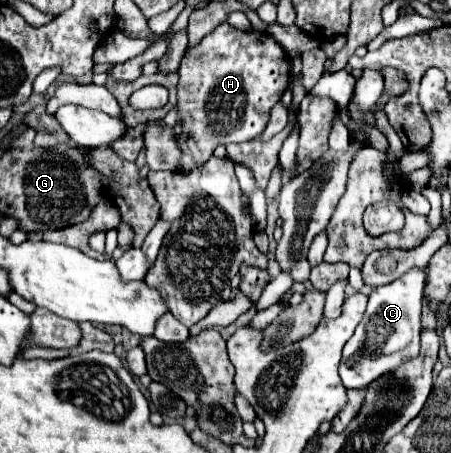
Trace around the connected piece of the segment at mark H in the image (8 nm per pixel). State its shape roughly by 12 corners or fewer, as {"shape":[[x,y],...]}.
{"shape":[[221,23],[177,73],[179,169],[263,133],[289,85],[269,33]]}

